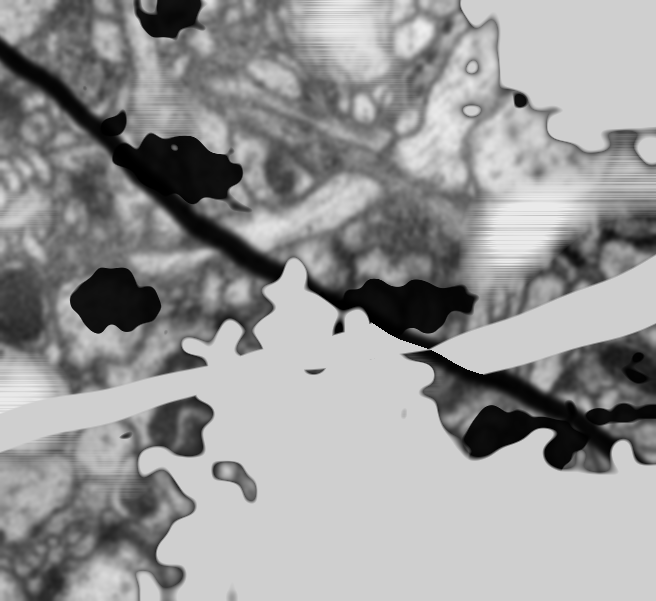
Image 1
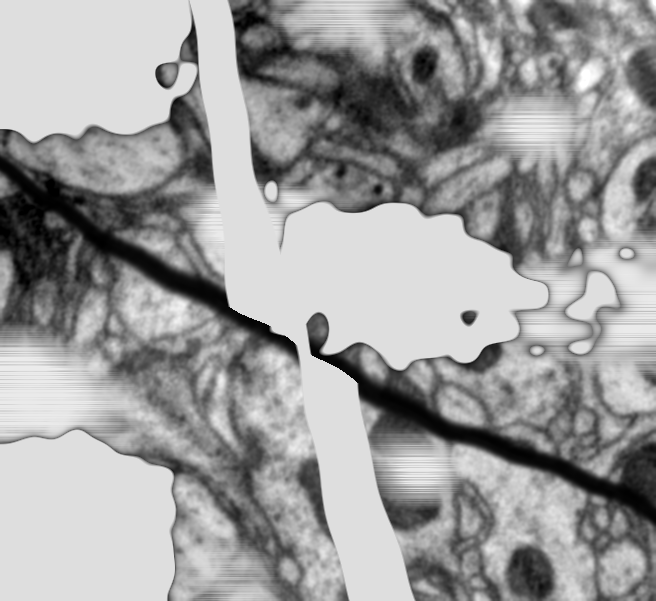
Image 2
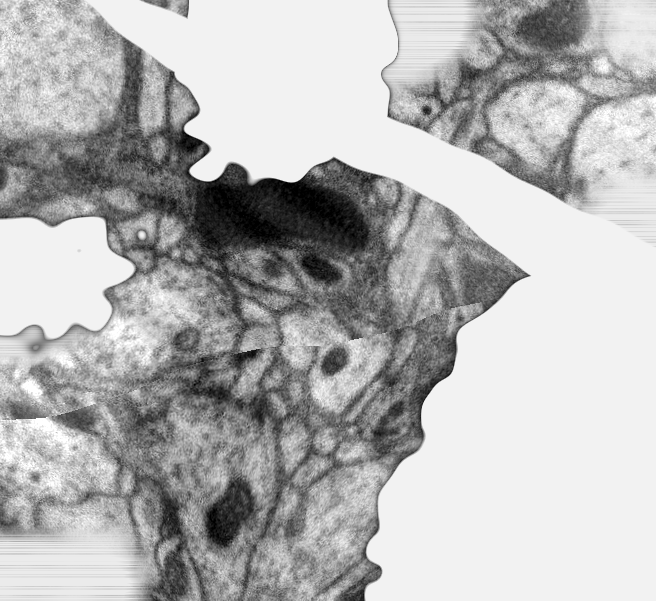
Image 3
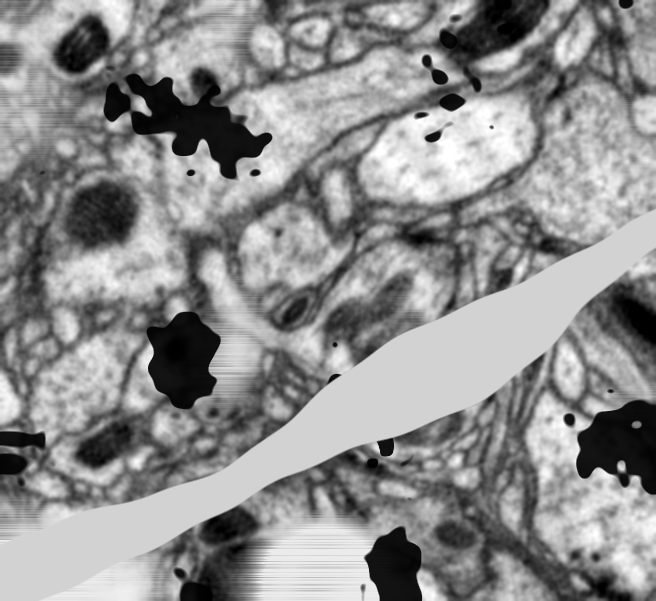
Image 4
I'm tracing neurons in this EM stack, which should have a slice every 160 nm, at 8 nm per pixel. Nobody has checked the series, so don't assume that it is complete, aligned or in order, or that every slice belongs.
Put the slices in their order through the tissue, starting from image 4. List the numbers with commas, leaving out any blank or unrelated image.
4, 2, 1, 3

